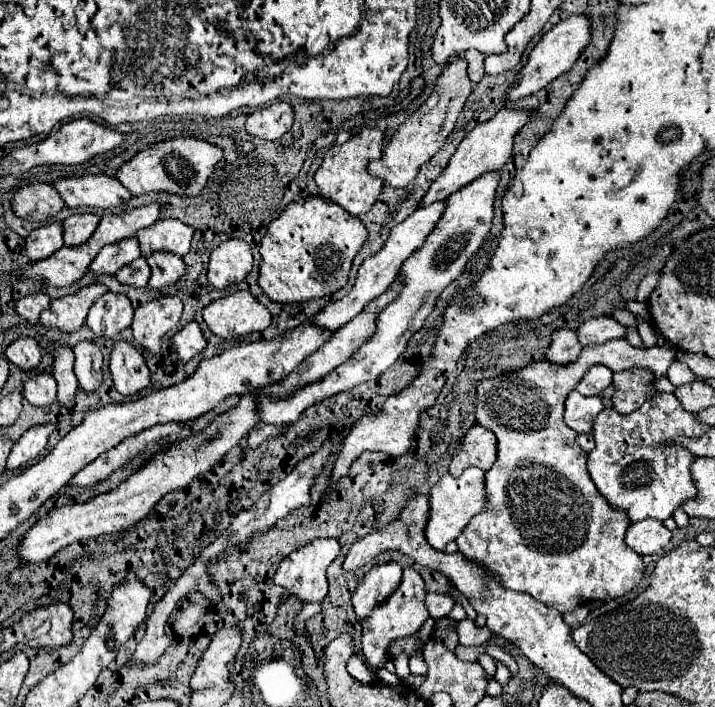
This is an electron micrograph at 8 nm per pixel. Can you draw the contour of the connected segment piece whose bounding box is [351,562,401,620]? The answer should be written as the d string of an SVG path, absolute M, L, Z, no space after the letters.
M387 562L381 566L373 566L357 586L357 590L351 596L353 610L357 618L369 616L369 610L373 610L373 604L385 600L393 588L401 582L401 566L397 562Z

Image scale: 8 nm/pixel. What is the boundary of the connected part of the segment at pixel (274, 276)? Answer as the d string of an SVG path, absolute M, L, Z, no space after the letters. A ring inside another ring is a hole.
M325 198L297 200L269 224L261 240L261 266L257 284L271 302L293 304L329 296L349 280L355 254L367 240L367 230L341 206Z

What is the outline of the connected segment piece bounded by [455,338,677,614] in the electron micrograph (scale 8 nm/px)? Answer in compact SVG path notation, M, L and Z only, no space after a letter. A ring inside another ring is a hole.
M619 338L619 340L609 340L605 344L599 344L599 346L585 346L579 354L579 358L571 364L553 364L549 360L535 360L531 364L527 364L525 368L521 370L513 370L513 372L507 372L507 374L501 374L501 376L495 376L495 378L487 378L487 380L481 380L477 384L477 392L475 392L475 422L483 428L487 428L489 432L495 434L497 438L497 460L493 464L491 470L485 472L485 496L487 496L487 504L485 504L485 510L479 512L477 516L471 518L471 522L465 526L465 530L457 536L457 546L459 546L459 552L471 560L471 562L477 562L481 564L483 568L487 568L497 580L499 580L499 586L501 588L511 588L515 592L525 592L529 596L533 596L535 600L543 602L545 606L551 606L555 608L557 612L565 614L565 612L571 612L575 610L577 606L587 606L589 602L595 602L595 600L605 600L607 596L613 596L613 598L619 598L623 594L627 594L629 590L633 590L641 578L643 578L643 562L641 562L641 556L637 552L633 552L627 544L625 544L625 532L629 528L629 518L625 516L625 512L617 512L613 508L609 508L609 504L605 504L605 498L597 492L585 464L587 464L587 452L581 450L581 446L575 442L575 436L577 432L571 430L565 420L563 420L563 408L565 408L565 398L567 394L575 388L575 384L579 384L581 376L589 370L589 366L595 366L595 364L603 364L607 368L611 368L613 372L617 370L629 370L631 366L641 366L641 368L649 368L655 372L655 376L665 376L667 374L667 368L671 366L671 362L675 360L675 348L663 348L663 346L653 346L653 348L647 348L647 350L639 350L639 348L633 348L629 346L629 342L625 338Z

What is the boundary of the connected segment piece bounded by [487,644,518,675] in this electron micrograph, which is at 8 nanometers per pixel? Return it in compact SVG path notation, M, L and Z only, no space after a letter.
M488 644L487 653L494 659L503 662L508 667L511 675L515 675L517 673L518 665L516 661L503 648L500 648L495 644Z

